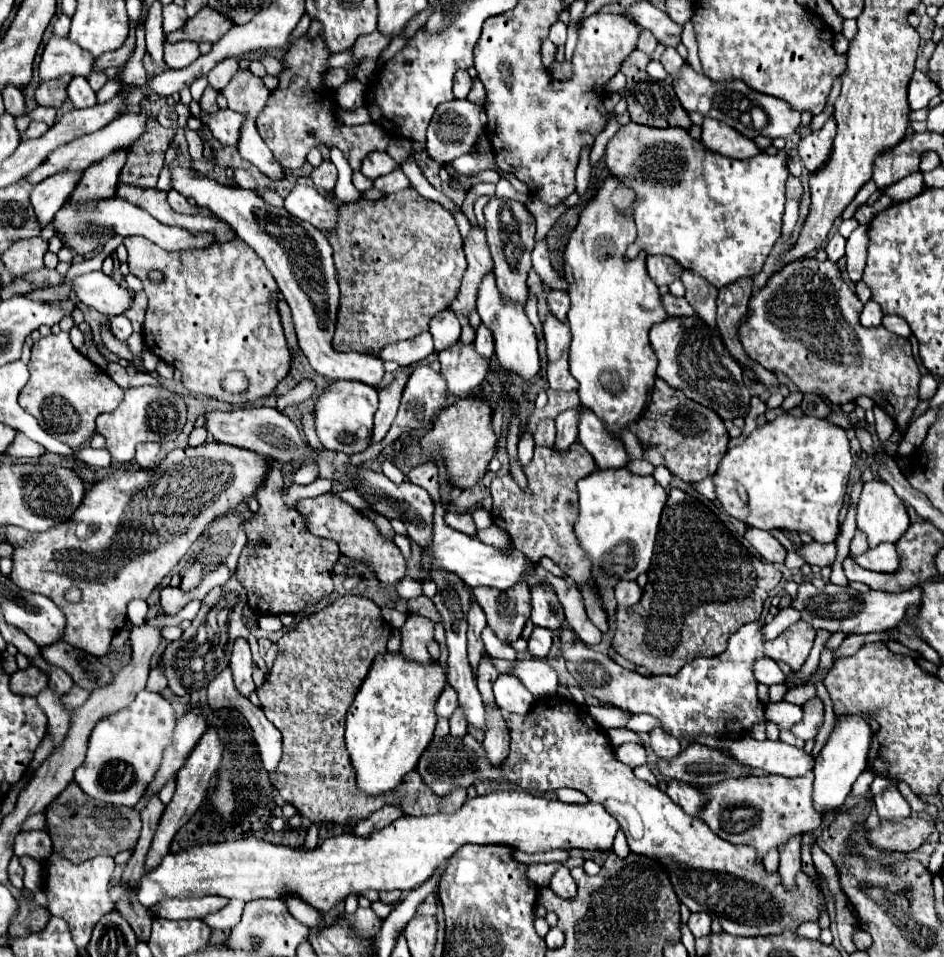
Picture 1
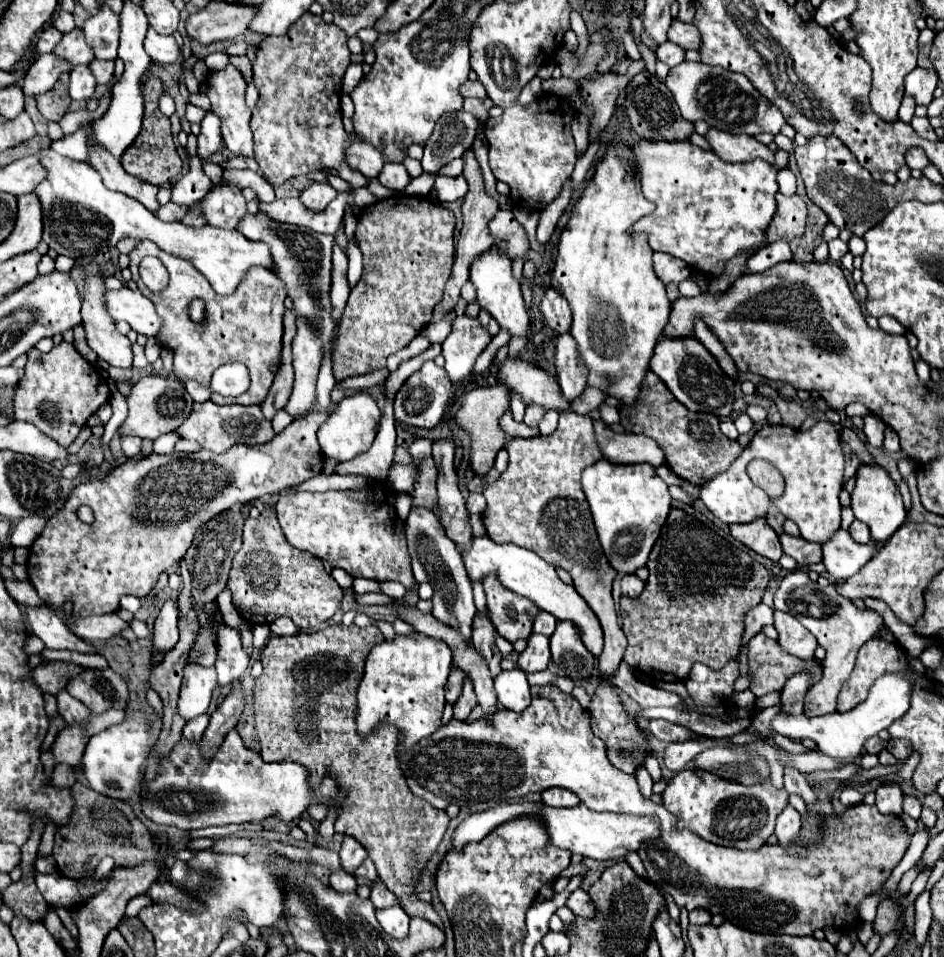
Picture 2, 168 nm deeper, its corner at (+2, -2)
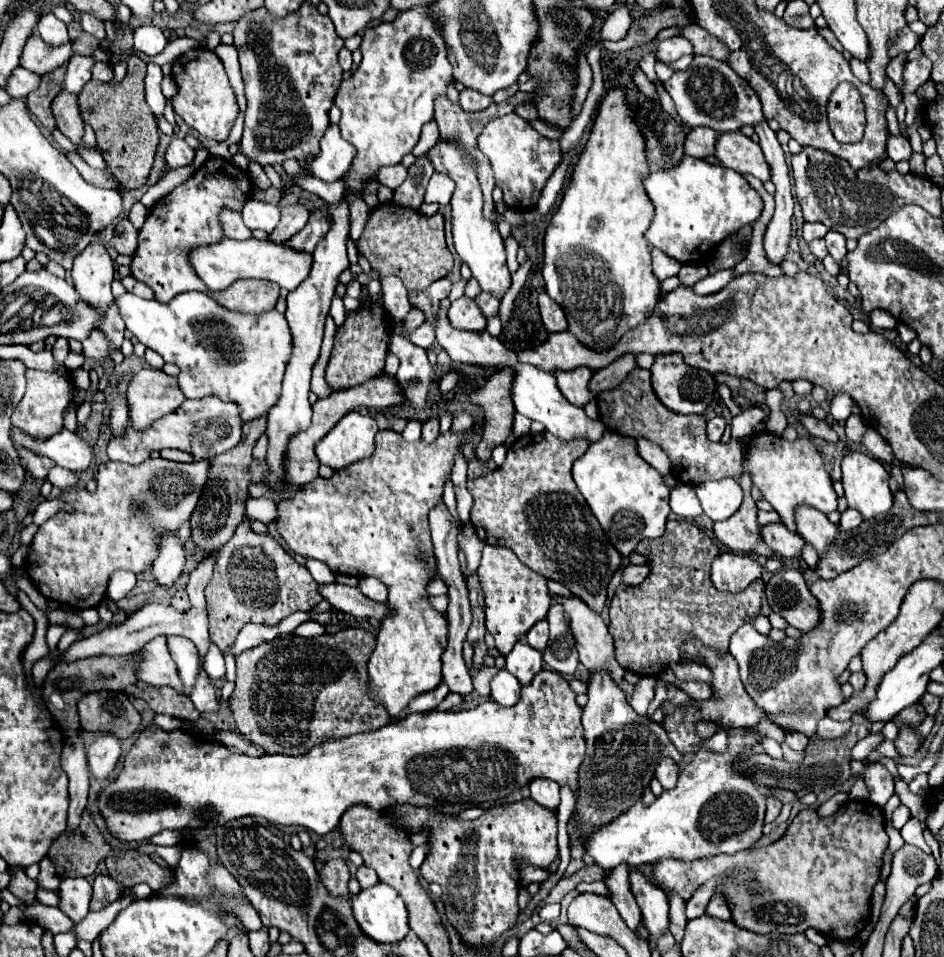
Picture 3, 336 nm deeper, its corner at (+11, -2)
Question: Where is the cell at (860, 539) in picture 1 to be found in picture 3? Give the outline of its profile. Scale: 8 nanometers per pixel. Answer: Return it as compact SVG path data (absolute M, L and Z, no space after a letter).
M846 509L846 511L842 513L842 519L840 519L838 527L840 527L842 531L852 531L852 529L856 529L860 523L862 523L862 515L860 515L856 509Z

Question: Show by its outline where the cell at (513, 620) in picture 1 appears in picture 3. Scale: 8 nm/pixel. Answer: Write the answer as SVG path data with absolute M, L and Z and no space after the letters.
M486 544L477 569L480 585L486 597L486 629L496 641L496 649L508 655L512 647L528 633L528 629L546 617L550 609L550 593L546 579L520 563L506 547Z

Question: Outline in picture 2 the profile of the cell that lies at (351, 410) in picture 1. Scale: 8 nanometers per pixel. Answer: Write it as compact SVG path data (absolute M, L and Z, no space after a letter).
M357 393L357 395L345 397L341 403L337 403L335 411L331 411L329 415L329 421L323 423L317 433L321 451L325 453L325 457L335 461L349 461L355 455L365 453L375 441L379 419L381 419L381 411L369 393Z

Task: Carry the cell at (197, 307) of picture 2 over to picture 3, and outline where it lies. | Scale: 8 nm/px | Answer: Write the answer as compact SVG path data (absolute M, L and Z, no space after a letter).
M186 291L176 295L170 303L146 301L132 293L124 293L116 297L118 311L126 323L126 329L144 343L148 349L160 353L164 361L172 361L180 367L178 385L188 399L200 399L204 395L216 395L222 401L234 401L240 407L240 415L244 421L266 415L268 409L280 397L280 383L284 377L284 367L292 353L292 335L288 329L288 321L276 309L268 311L260 317L232 313L212 301L206 293Z

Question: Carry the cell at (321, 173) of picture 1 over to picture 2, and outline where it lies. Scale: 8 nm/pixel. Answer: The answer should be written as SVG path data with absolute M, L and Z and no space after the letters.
M311 183L311 187L307 187L299 199L307 209L323 211L329 205L329 201L333 201L335 197L337 191L329 183Z

